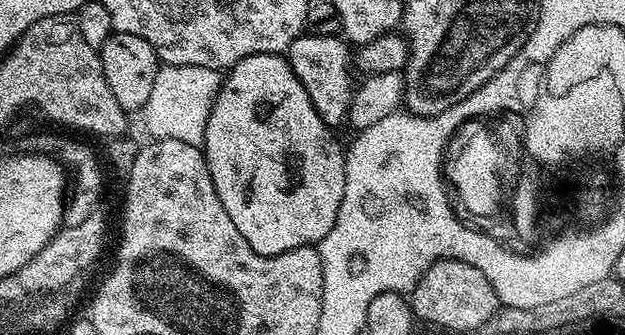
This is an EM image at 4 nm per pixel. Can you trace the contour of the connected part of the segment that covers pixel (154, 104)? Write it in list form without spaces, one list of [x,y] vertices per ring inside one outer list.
[[[186,65],[160,66],[143,110],[145,125],[151,133],[149,135],[156,140],[177,139],[200,148],[205,142],[207,119],[221,90],[222,80],[222,74],[216,69]]]

